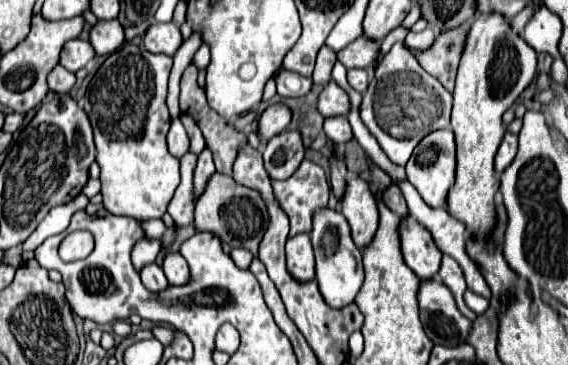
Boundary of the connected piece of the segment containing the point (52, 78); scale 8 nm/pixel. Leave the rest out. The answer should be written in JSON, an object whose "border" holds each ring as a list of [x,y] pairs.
{"border":[[[55,66],[55,70],[49,74],[49,88],[55,94],[69,94],[75,86],[75,74],[65,70],[63,66]]]}

